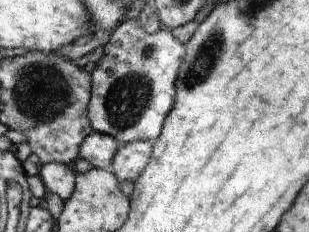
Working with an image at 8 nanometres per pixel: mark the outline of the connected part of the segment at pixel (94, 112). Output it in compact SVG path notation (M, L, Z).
M126 20L114 28L103 49L104 54L91 73L90 108L87 109L91 127L100 134L112 136L120 144L138 140L156 141L162 133L164 119L174 104L174 82L184 60L185 44L169 28L161 27L152 34L146 34L138 20Z

